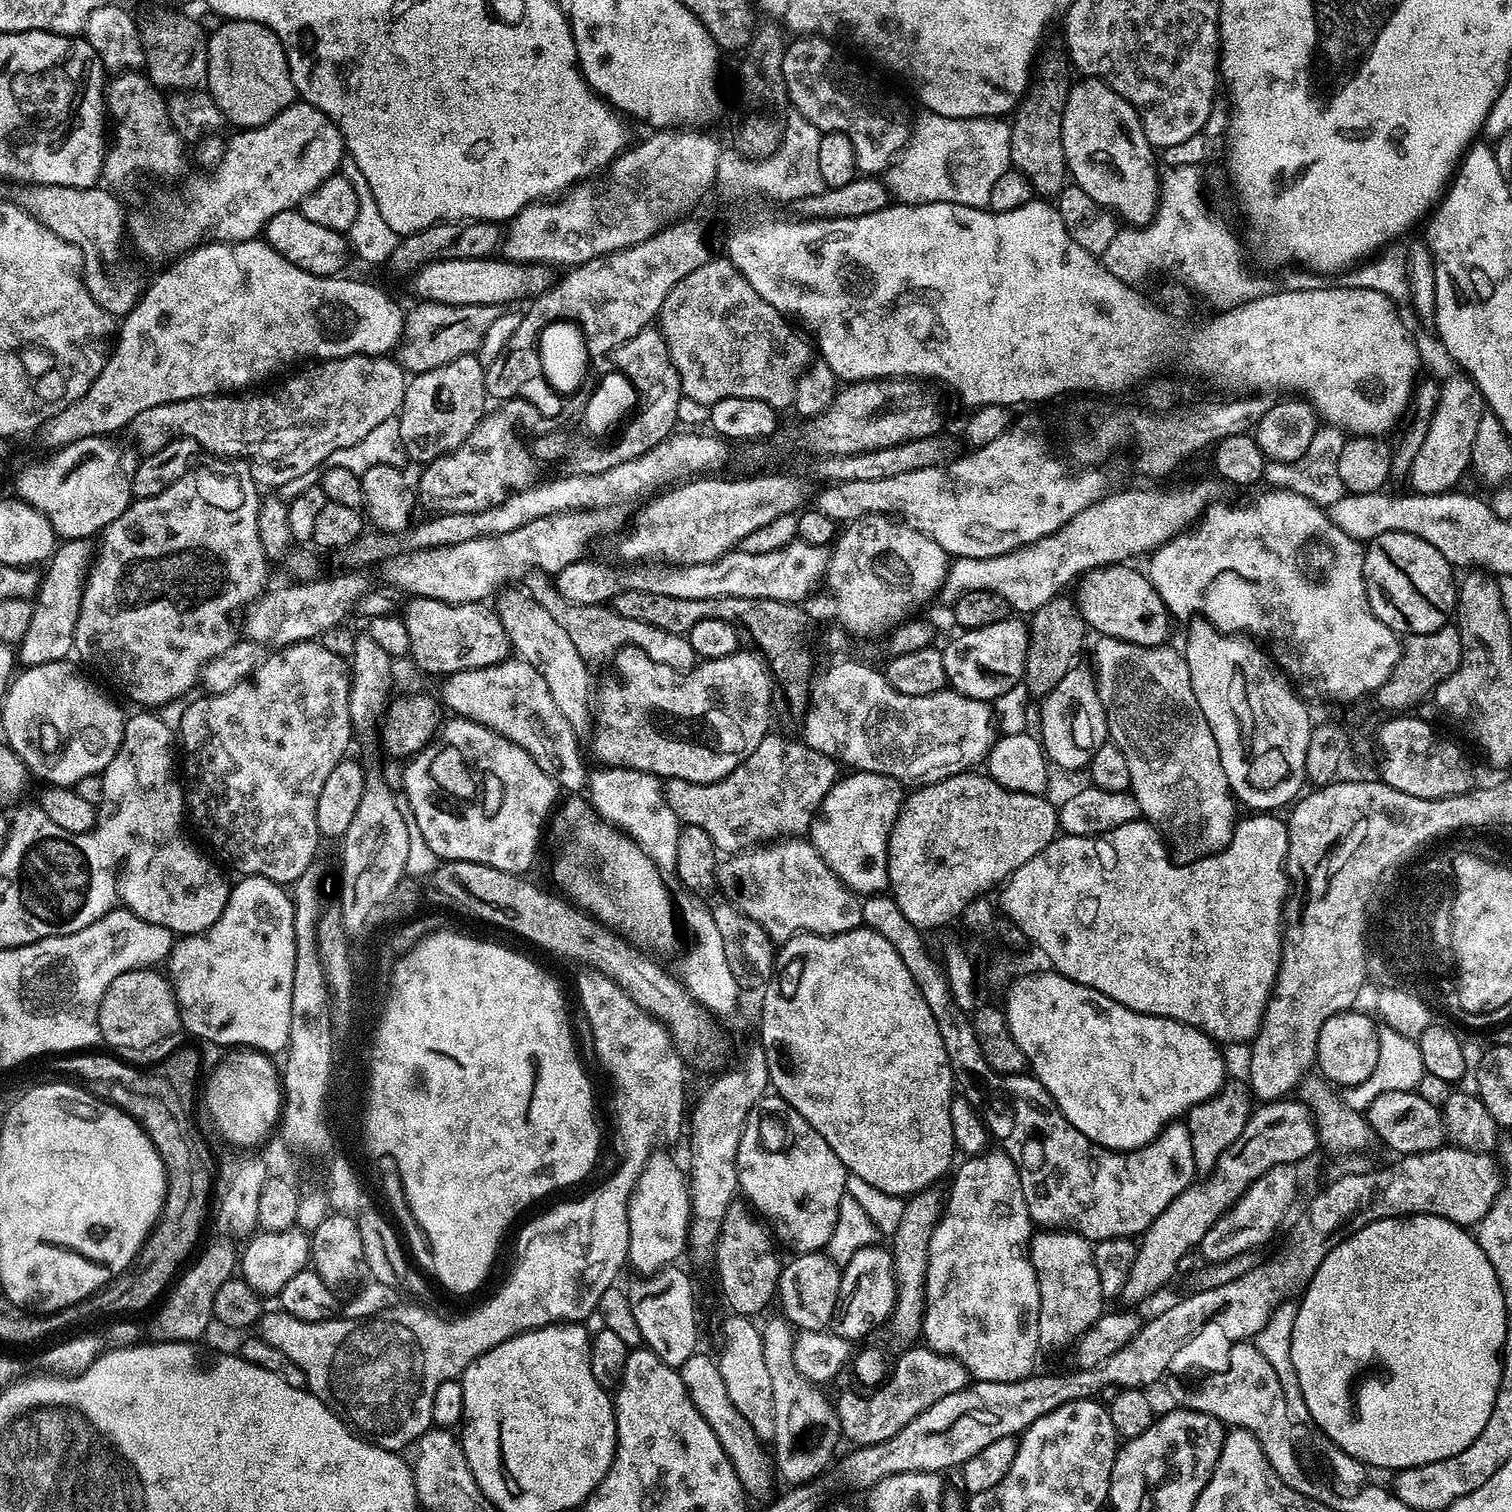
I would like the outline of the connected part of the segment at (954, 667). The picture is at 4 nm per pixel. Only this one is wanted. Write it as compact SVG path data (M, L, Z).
M1020 618L994 622L994 626L982 626L961 631L960 636L942 648L945 678L951 691L960 692L966 698L995 702L1006 690L1010 690L1024 678L1027 660L1029 625Z

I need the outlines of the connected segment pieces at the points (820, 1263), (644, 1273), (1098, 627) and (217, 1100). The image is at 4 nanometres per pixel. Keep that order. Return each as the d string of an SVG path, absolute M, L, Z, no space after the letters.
M827 1251L802 1252L791 1257L793 1260L780 1269L778 1301L784 1309L782 1315L793 1329L800 1332L825 1331L832 1323L832 1315L840 1303L841 1265Z
M676 1168L644 1169L628 1202L629 1252L627 1263L640 1276L649 1278L675 1265L689 1247L688 1228L692 1223L690 1184Z
M1127 563L1110 564L1105 568L1096 568L1085 573L1080 586L1078 605L1087 627L1100 636L1109 636L1115 640L1125 640L1143 648L1159 648L1165 643L1168 636L1170 617L1168 608L1162 602L1158 590L1149 582L1147 575L1136 568L1130 568Z
M240 1050L220 1063L206 1084L204 1100L210 1118L219 1132L219 1139L226 1142L229 1136L239 1136L242 1142L262 1139L279 1121L283 1107L282 1082L279 1071L265 1053L254 1050Z

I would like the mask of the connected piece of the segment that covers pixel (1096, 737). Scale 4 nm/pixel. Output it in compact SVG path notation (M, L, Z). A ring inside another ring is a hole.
M1079 670L1070 671L1039 701L1040 732L1038 739L1044 746L1044 754L1053 765L1060 768L1087 769L1094 754L1109 739L1102 702L1096 693L1096 681Z

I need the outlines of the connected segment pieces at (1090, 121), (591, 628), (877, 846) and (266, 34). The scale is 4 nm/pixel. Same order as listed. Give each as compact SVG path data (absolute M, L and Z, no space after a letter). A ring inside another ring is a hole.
M1080 78L1077 81L1069 87L1066 110L1062 114L1062 150L1071 183L1101 208L1119 217L1125 225L1148 224L1155 218L1156 207L1160 204L1160 178L1156 160L1152 157L1154 149L1142 130L1140 115L1103 80Z
M533 571L527 577L526 588L532 599L538 601L570 634L570 642L574 642L574 650L582 654L582 658L589 662L595 660L608 660L617 655L621 650L629 648L641 648L654 662L662 662L679 672L691 672L698 663L698 657L690 646L687 635L679 636L663 632L644 622L634 622L632 618L620 618L611 607L598 604L569 604L564 596L557 591L553 577L543 572ZM528 584L528 585L527 585ZM613 626L616 633L612 634Z
M859 770L848 775L852 776L837 779L821 802L812 821L810 843L847 888L867 898L888 888L888 839L906 792L892 776Z
M224 20L221 25L208 36L207 95L222 110L227 121L237 124L237 129L257 128L297 103L288 52L265 24Z

